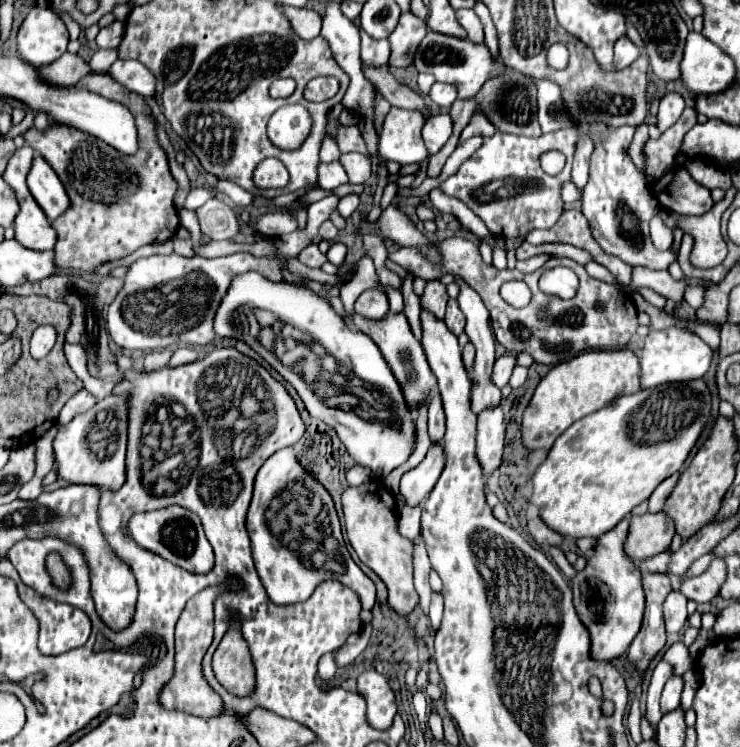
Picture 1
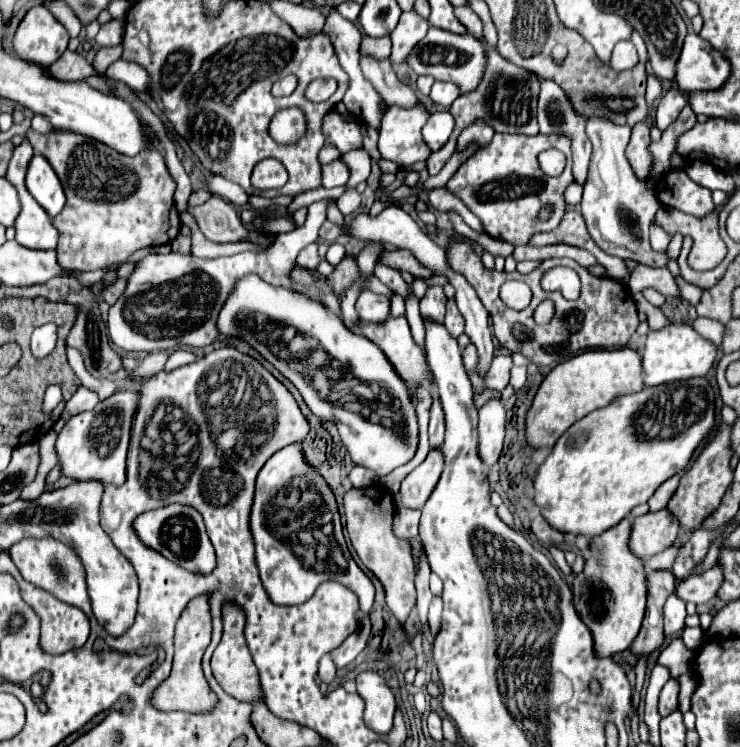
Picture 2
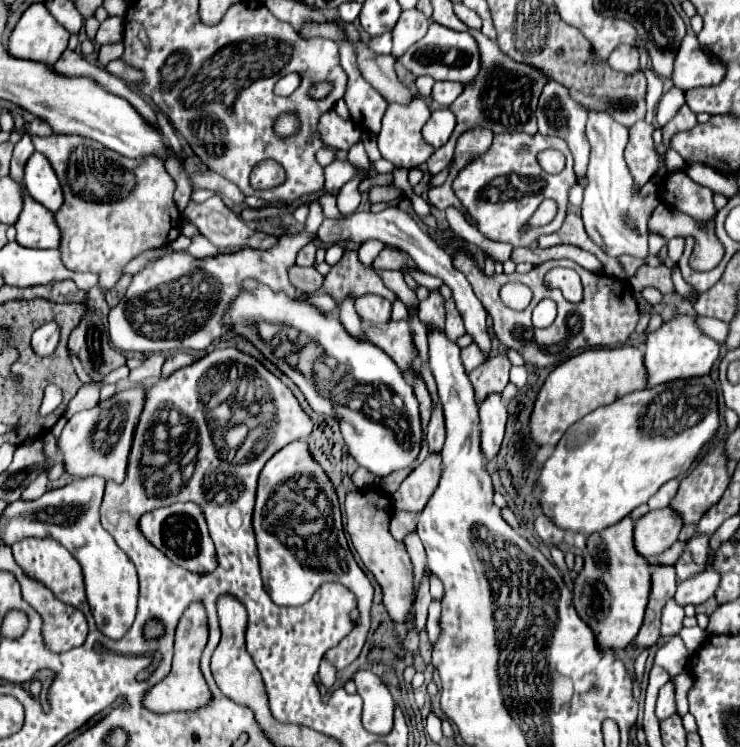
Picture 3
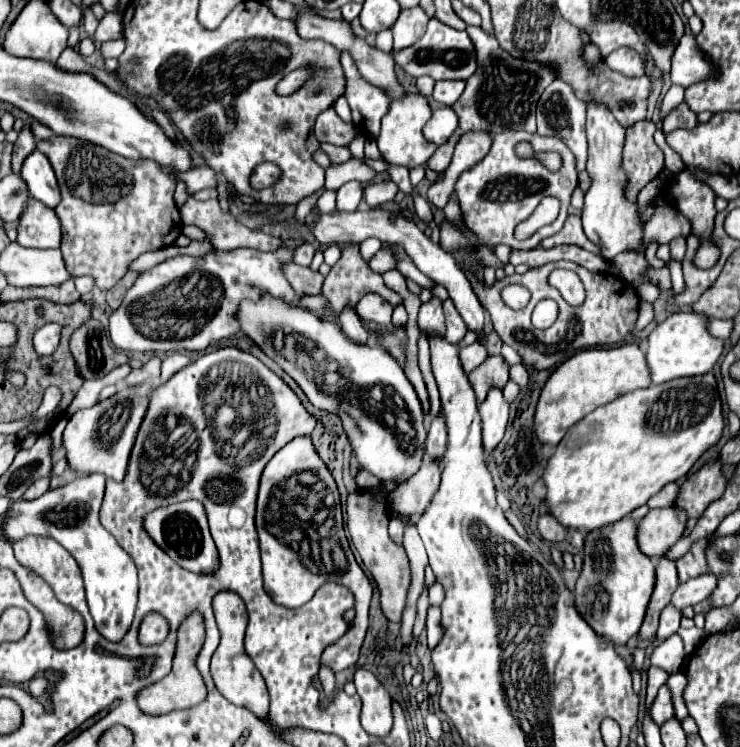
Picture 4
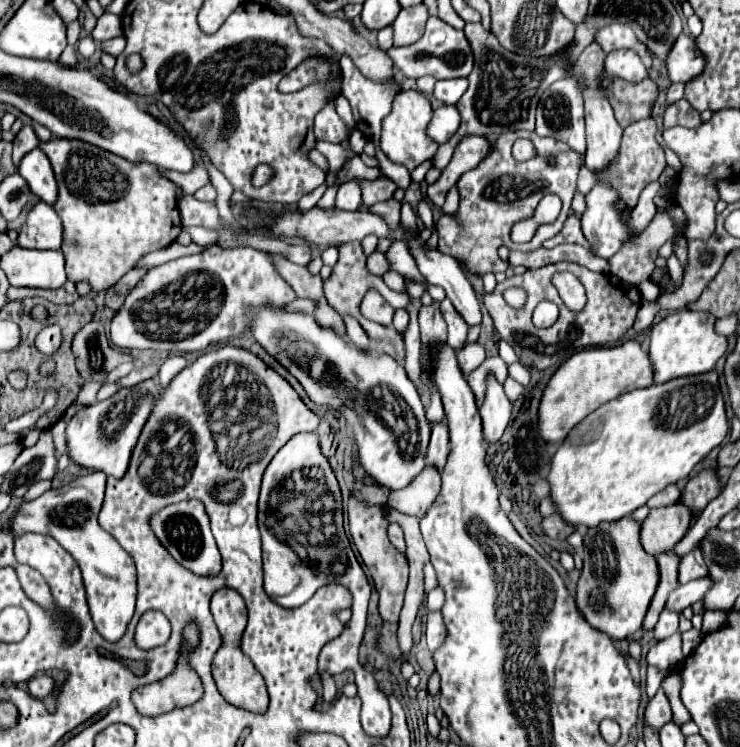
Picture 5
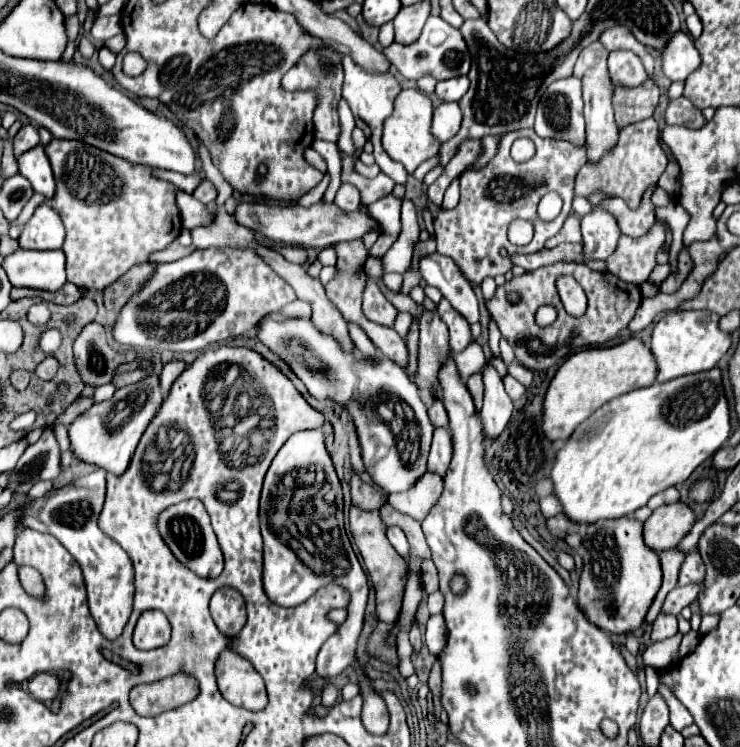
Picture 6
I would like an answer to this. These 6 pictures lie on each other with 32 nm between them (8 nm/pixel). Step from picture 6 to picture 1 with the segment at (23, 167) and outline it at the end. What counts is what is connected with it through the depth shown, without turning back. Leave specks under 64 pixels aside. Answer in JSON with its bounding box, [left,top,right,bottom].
[28,154,68,220]

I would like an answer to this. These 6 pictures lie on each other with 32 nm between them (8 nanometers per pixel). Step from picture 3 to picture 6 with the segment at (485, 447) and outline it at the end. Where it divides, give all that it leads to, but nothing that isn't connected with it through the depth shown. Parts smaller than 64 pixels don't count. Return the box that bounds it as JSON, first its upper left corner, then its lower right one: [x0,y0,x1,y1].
[480,364,514,438]

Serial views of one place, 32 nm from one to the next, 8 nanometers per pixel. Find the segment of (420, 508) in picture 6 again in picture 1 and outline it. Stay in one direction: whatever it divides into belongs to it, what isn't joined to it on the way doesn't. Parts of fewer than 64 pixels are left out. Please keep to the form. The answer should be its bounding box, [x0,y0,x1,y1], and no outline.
[400,444,444,506]

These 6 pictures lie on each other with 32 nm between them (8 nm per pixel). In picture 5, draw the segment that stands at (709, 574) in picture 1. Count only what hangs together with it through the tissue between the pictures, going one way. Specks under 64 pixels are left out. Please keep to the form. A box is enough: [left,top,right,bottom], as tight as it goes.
[666,578,710,612]

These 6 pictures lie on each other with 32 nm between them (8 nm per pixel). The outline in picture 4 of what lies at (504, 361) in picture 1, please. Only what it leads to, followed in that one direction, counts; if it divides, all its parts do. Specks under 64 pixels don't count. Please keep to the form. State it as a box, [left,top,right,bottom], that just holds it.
[468,356,508,404]

